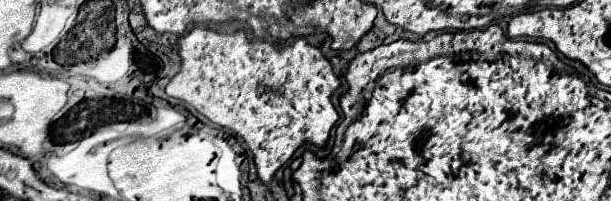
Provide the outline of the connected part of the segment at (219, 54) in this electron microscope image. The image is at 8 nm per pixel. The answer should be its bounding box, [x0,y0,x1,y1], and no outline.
[165,28,341,184]

